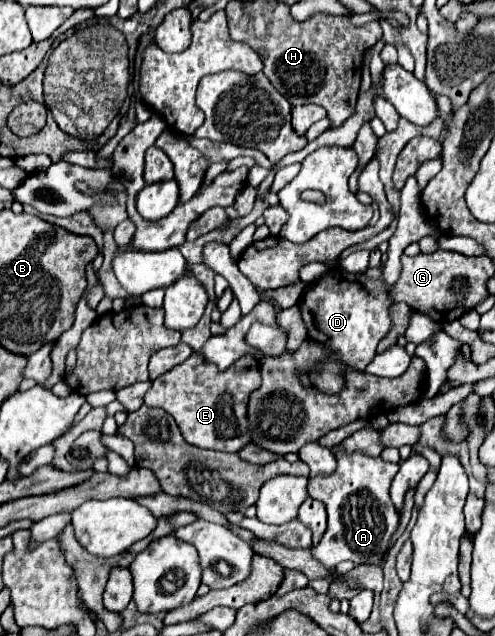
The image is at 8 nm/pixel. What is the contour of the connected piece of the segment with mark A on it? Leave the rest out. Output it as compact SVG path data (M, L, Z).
M332 446L338 466L332 474L318 474L308 480L308 496L326 506L328 528L316 548L310 548L314 558L334 572L338 562L352 560L354 564L378 566L388 552L390 540L398 530L398 512L390 504L390 484L398 472L398 464L372 458L362 452L348 454L344 448Z

